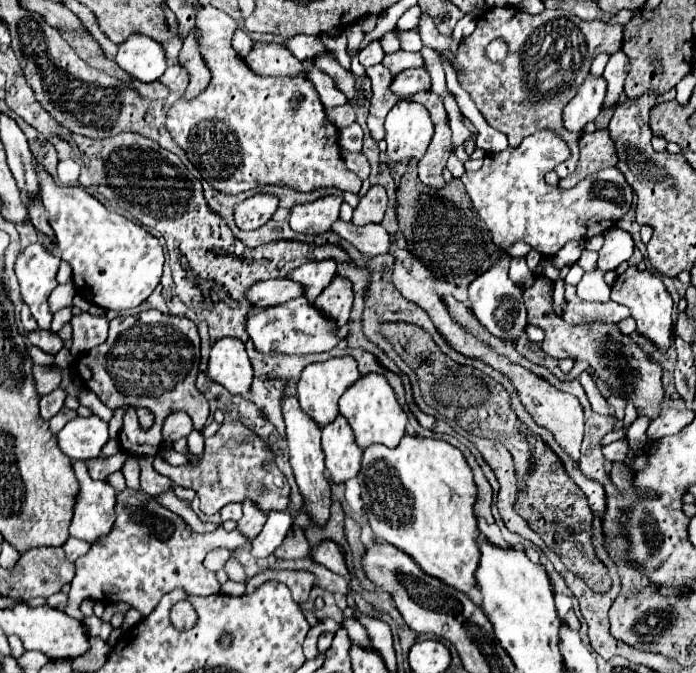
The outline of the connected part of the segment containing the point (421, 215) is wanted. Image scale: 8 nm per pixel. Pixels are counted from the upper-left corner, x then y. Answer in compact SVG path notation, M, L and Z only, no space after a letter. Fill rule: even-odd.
M410 161L406 173L400 179L396 199L398 225L406 237L408 251L418 257L418 261L434 277L446 279L456 285L470 285L474 277L490 269L490 265L498 259L500 249L492 243L490 231L472 209L472 201L460 179L454 177L442 189L422 185L416 173L416 161Z

